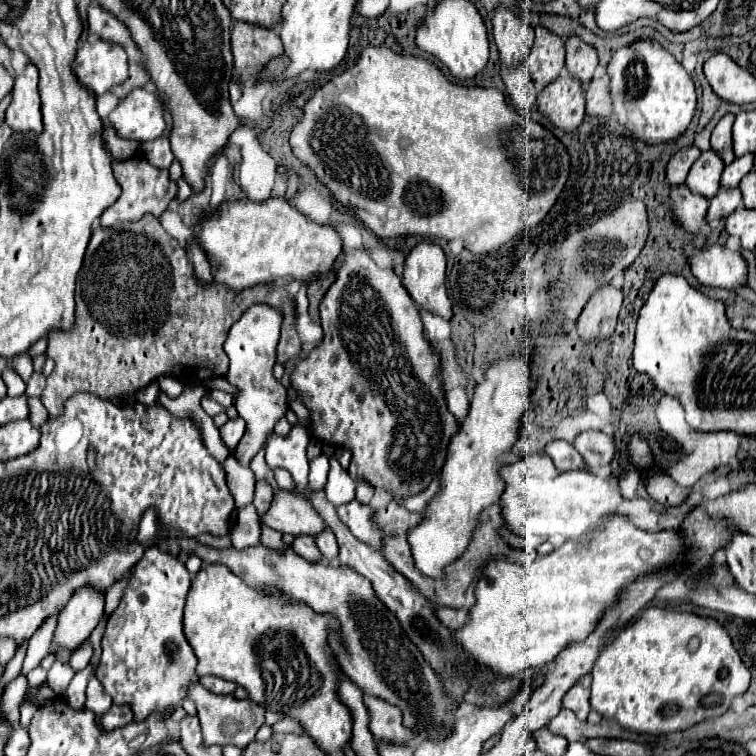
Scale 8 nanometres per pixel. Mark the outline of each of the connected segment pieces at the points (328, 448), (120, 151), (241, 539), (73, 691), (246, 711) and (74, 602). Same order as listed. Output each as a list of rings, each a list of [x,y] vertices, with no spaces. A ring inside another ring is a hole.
[[[324,444],[322,450],[328,454],[330,458],[330,474],[328,474],[328,484],[324,488],[326,492],[326,498],[334,504],[334,506],[340,506],[340,504],[346,504],[346,502],[352,502],[354,500],[354,480],[348,478],[348,472],[340,466],[340,462],[336,460],[334,456],[334,446],[332,444]]]
[[[112,126],[106,128],[106,134],[102,134],[102,137],[104,138],[104,146],[112,152],[114,158],[130,158],[132,154],[136,154],[136,150],[140,146],[140,142],[136,142],[136,140],[120,138]]]
[[[248,504],[244,510],[236,510],[236,522],[232,526],[232,547],[243,549],[260,546],[262,536],[262,522],[256,514],[254,504]]]
[[[88,665],[85,669],[77,672],[65,691],[65,698],[68,704],[75,710],[85,708],[86,702],[86,687],[93,673],[93,665]]]
[[[190,682],[188,684],[188,696],[196,702],[198,708],[198,718],[202,724],[202,734],[204,734],[204,742],[208,746],[218,744],[218,746],[238,746],[238,748],[246,748],[250,742],[254,742],[256,732],[260,730],[260,726],[264,724],[264,714],[266,708],[252,702],[250,698],[246,700],[238,700],[232,694],[212,694],[210,690],[202,688],[200,682]]]
[[[84,584],[78,588],[58,616],[58,628],[50,652],[54,652],[54,646],[66,646],[74,650],[88,640],[104,612],[104,600],[106,592],[94,584]]]

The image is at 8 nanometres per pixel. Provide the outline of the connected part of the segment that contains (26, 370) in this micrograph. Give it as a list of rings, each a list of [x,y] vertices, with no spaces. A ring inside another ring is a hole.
[[[26,354],[16,356],[16,358],[12,358],[10,364],[14,366],[14,370],[16,370],[24,380],[30,380],[30,376],[32,376],[32,358],[30,358],[30,356],[26,356]]]

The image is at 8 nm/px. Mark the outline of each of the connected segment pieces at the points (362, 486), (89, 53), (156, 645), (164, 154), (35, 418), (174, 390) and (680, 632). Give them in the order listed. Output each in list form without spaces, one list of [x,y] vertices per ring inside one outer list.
[[[358,480],[358,486],[356,486],[356,500],[358,500],[358,502],[370,502],[372,494],[374,494],[374,486],[370,486],[370,484],[364,482],[364,480]]]
[[[86,40],[78,52],[76,52],[76,60],[74,60],[74,74],[78,74],[78,80],[82,80],[82,84],[86,88],[90,88],[96,96],[106,94],[110,88],[122,84],[128,78],[128,54],[122,48],[122,44],[110,42],[110,40]]]
[[[158,546],[146,550],[144,558],[136,564],[134,576],[120,598],[118,608],[108,618],[108,626],[102,638],[102,658],[96,670],[106,694],[112,696],[114,704],[134,704],[134,720],[144,720],[152,712],[172,712],[180,700],[186,696],[186,684],[198,680],[194,674],[196,656],[182,632],[182,612],[186,606],[186,596],[190,590],[192,576],[186,570],[180,556],[174,556]]]
[[[160,136],[152,142],[144,142],[140,148],[142,148],[142,154],[148,158],[148,162],[152,162],[154,166],[160,166],[160,168],[170,168],[174,154],[172,154],[168,136]]]
[[[28,398],[30,400],[30,420],[34,426],[42,426],[48,422],[48,410],[44,408],[40,398]]]
[[[161,376],[158,379],[158,384],[170,398],[176,398],[176,396],[180,396],[180,392],[184,390],[184,384],[180,382],[180,380],[174,378],[173,376]]]
[[[652,606],[640,618],[619,630],[604,646],[592,668],[590,704],[604,718],[618,722],[624,730],[646,736],[664,736],[692,728],[694,724],[718,718],[730,706],[730,700],[744,694],[750,686],[750,670],[742,664],[724,624],[714,618],[692,612],[676,612]]]

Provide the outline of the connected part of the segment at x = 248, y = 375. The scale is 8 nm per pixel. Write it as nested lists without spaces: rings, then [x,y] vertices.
[[[252,304],[244,316],[230,328],[228,338],[224,342],[224,350],[230,358],[228,372],[224,378],[238,388],[236,394],[236,408],[238,414],[246,420],[246,434],[234,450],[234,458],[242,466],[250,466],[250,460],[262,450],[268,438],[274,432],[274,426],[288,408],[286,388],[274,378],[274,364],[276,364],[276,346],[280,340],[280,326],[282,326],[282,312],[268,306],[268,304]]]

